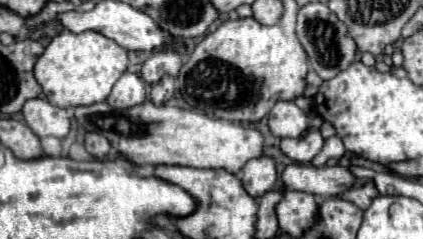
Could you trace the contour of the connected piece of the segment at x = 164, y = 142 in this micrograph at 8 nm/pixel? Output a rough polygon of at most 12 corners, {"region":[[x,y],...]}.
{"region":[[149,100],[75,108],[133,164],[237,174],[263,156],[253,126]]}

